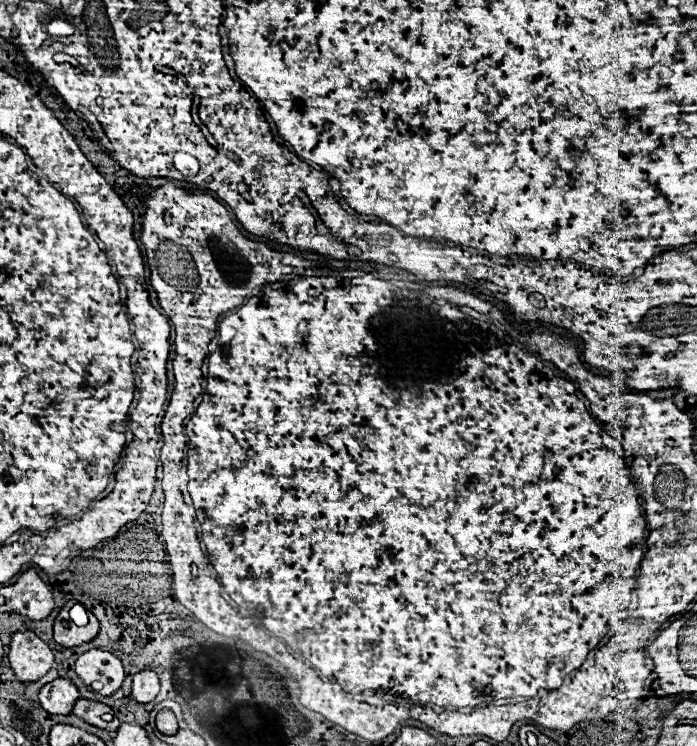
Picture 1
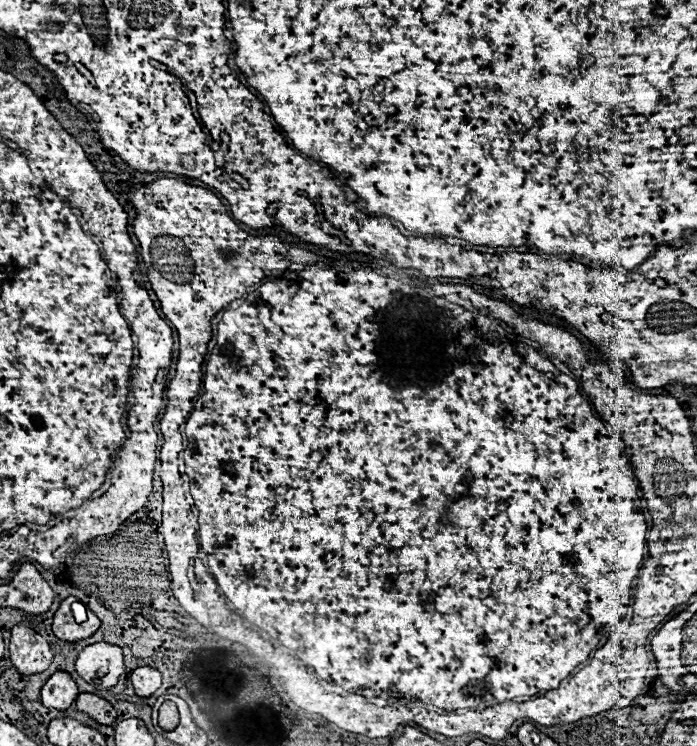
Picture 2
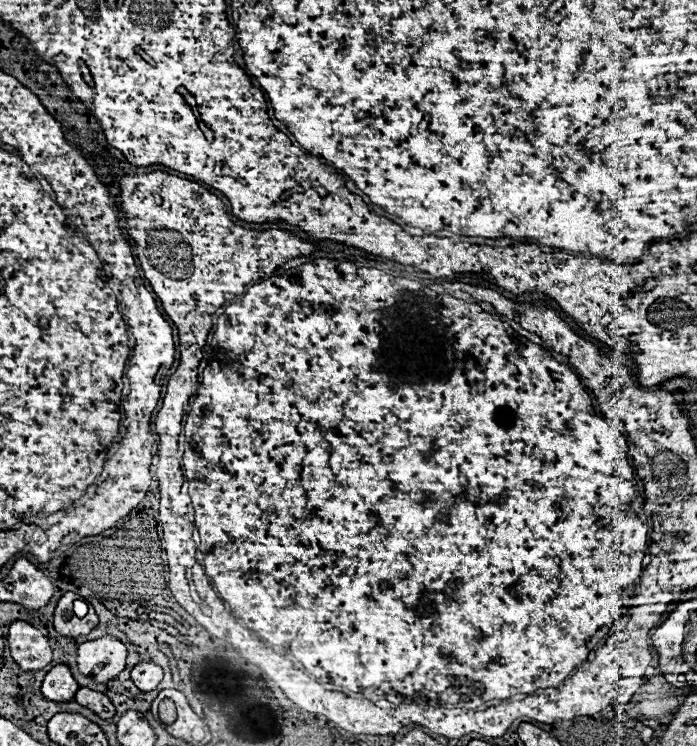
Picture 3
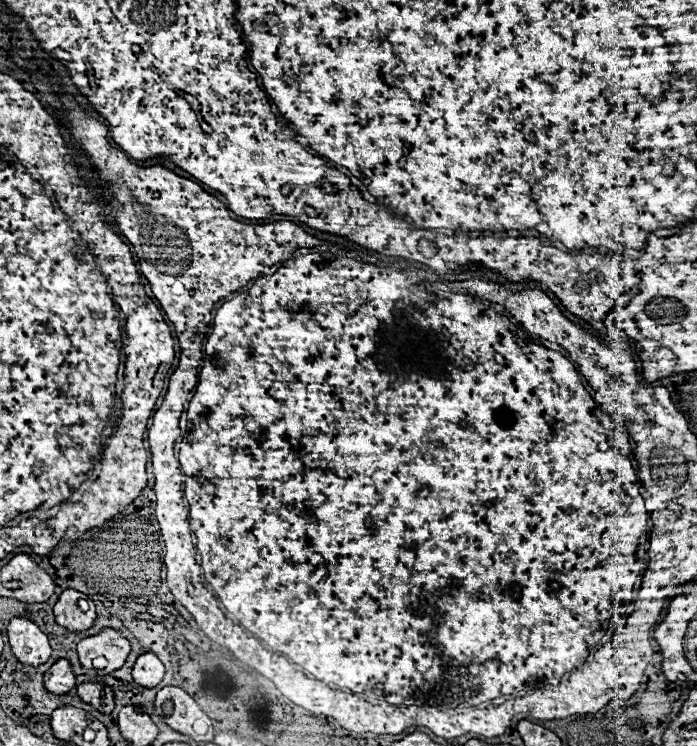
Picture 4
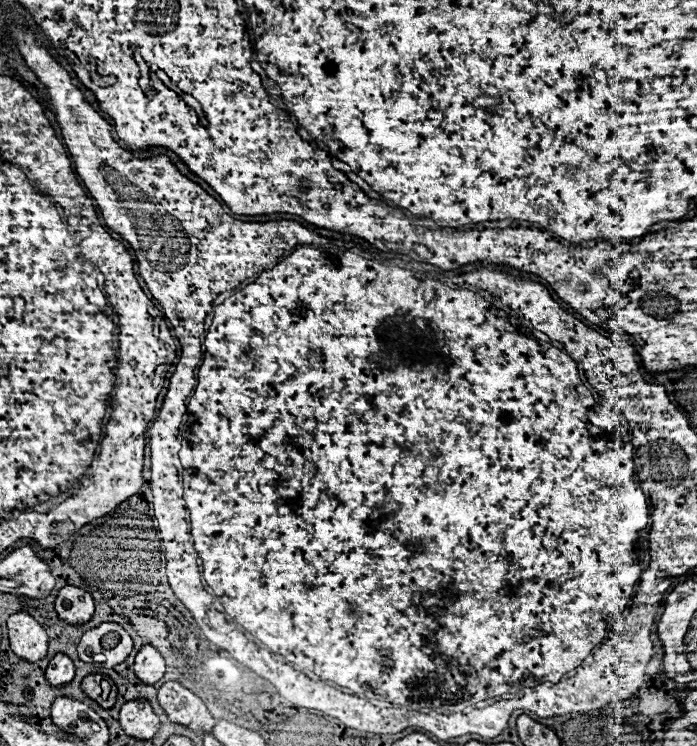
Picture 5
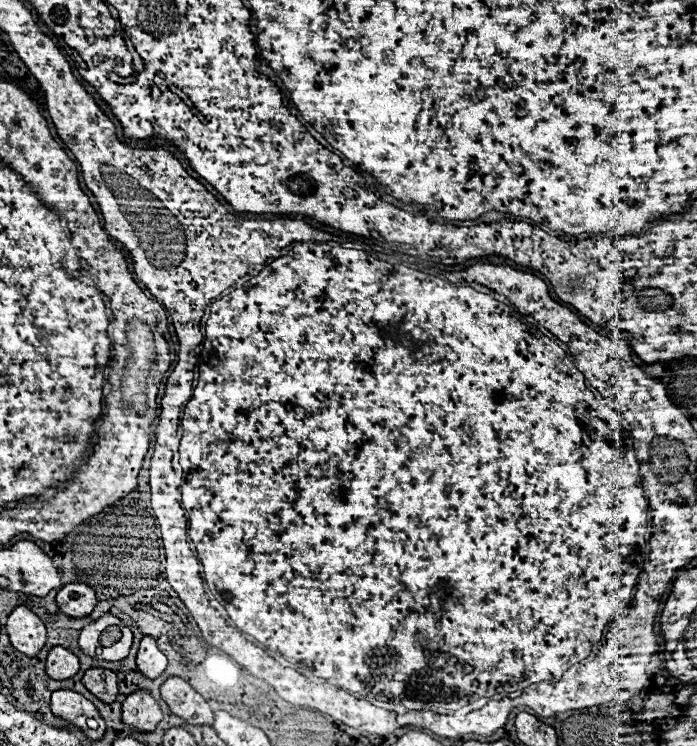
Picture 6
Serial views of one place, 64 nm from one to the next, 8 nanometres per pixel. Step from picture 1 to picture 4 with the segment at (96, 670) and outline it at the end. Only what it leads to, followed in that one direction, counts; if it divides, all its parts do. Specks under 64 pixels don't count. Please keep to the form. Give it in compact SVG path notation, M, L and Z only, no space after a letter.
M106 628L100 634L78 642L78 656L80 656L80 664L84 668L90 670L92 660L98 656L104 656L108 660L108 666L102 670L102 676L108 676L108 674L116 672L118 668L122 668L128 654L130 654L128 640L112 628Z

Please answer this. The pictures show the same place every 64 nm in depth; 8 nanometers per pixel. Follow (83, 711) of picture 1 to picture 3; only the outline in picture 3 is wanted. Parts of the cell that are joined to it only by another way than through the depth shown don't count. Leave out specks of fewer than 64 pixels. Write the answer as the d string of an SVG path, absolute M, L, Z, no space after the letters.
M80 688L76 692L76 698L74 698L78 704L86 706L88 710L92 710L94 714L98 714L100 718L108 720L108 718L114 718L116 714L116 708L114 704L108 700L106 694L102 692L96 692L96 690L90 690L90 688Z

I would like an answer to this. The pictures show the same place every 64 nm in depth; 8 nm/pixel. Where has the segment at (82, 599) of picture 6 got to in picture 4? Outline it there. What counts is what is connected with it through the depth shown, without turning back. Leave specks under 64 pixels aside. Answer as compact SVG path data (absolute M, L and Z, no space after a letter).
M64 590L54 606L54 614L56 614L56 622L58 626L66 628L68 632L84 632L88 628L94 626L96 622L96 612L94 612L94 604L90 602L90 610L88 612L80 612L78 608L78 600L86 598L82 592L78 590Z

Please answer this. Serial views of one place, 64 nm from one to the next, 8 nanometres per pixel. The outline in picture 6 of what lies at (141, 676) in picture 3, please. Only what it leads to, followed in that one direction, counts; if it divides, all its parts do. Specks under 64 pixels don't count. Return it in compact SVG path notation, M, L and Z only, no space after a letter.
M144 636L136 656L136 668L150 680L158 678L166 670L166 656L158 650L154 638Z

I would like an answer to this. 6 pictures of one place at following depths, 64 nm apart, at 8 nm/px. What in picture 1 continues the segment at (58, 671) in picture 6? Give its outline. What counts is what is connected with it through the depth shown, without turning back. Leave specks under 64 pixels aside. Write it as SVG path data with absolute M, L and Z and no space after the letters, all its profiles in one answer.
M56 678L40 690L40 704L48 714L68 716L80 698L76 686L66 678Z

